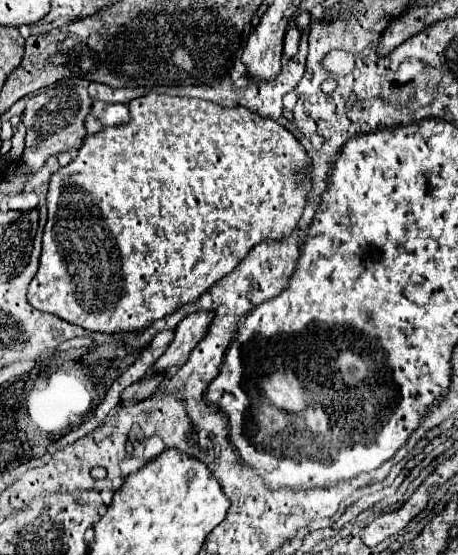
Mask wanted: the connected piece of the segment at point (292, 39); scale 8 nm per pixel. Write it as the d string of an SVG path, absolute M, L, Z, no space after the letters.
M291 22L289 30L285 34L285 46L283 46L283 54L287 58L291 58L299 50L299 36L301 36L301 28L295 22Z

